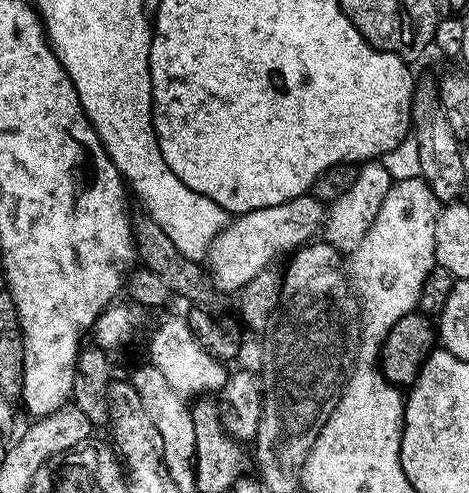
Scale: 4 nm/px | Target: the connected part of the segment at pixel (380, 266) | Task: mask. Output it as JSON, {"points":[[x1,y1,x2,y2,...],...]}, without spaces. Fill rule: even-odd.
{"points":[[425,179,394,181,367,239,355,255,355,290,363,307,363,341,355,369,361,374,373,374,379,369,379,355,389,333,403,316,418,309,429,275,437,266,435,224,439,203],[373,280,373,294,363,282]]}

